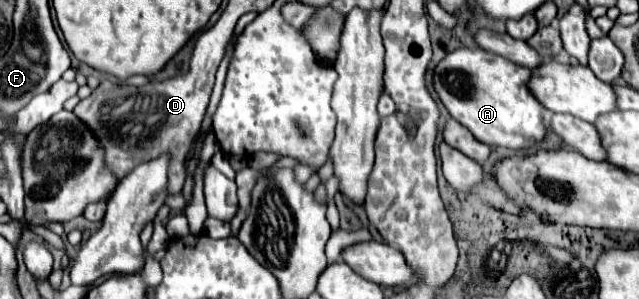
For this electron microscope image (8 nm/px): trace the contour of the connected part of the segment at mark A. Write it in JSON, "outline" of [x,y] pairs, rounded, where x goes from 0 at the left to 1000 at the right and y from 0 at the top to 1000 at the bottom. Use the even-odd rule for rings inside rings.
{"outline":[[[717,161],[685,207],[676,247],[679,301],[701,381],[726,415],[751,475],[801,502],[836,495],[851,462],[851,361],[823,294],[829,234],[754,161]]]}

